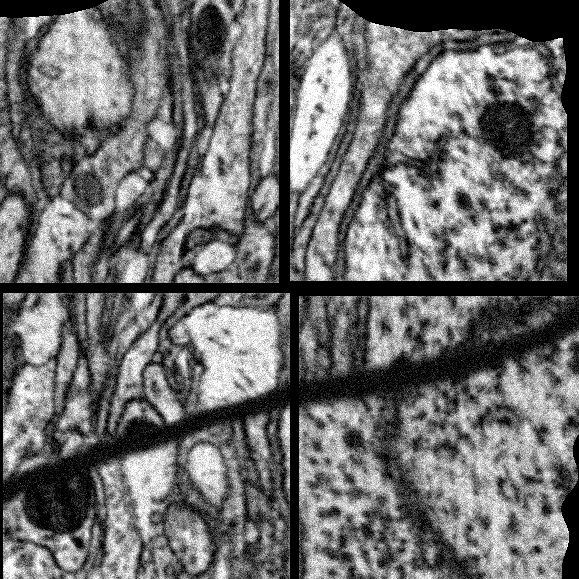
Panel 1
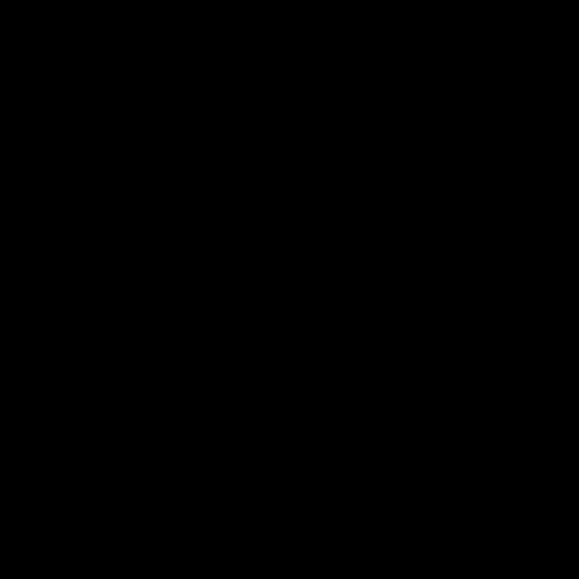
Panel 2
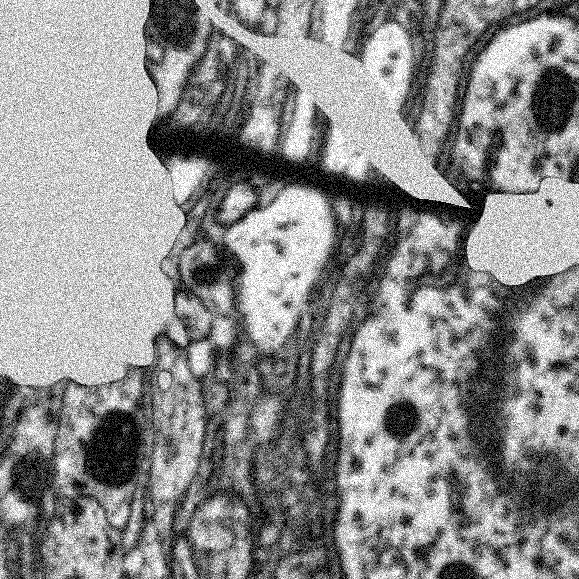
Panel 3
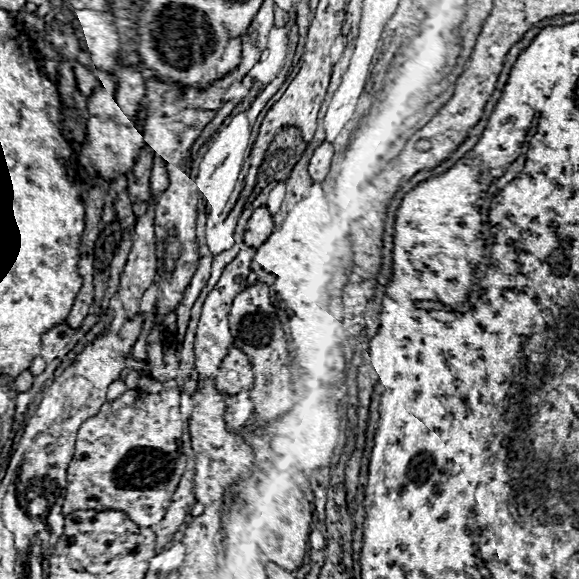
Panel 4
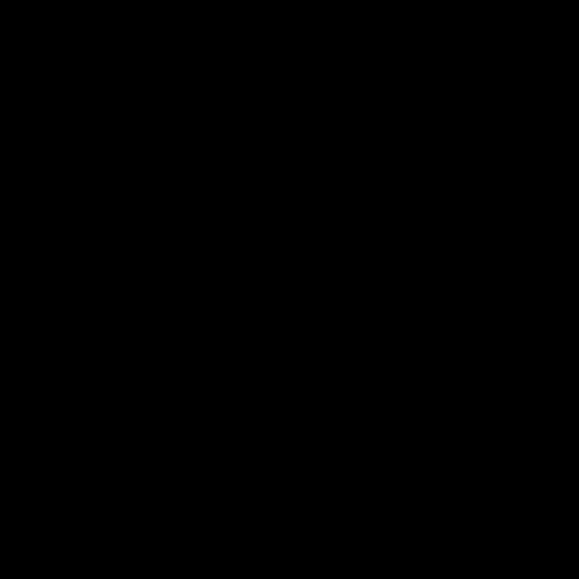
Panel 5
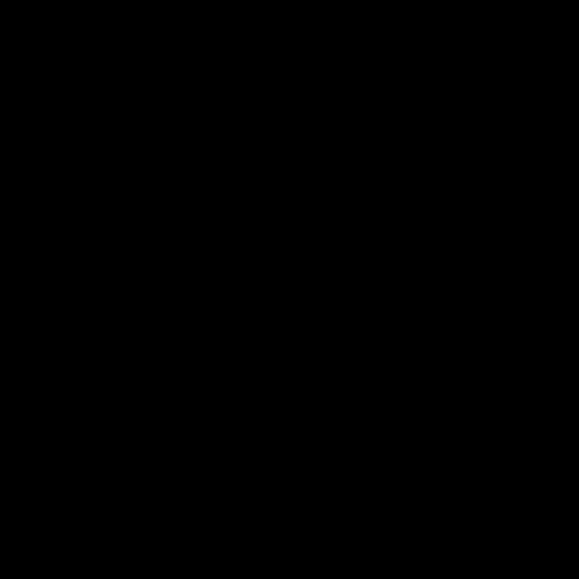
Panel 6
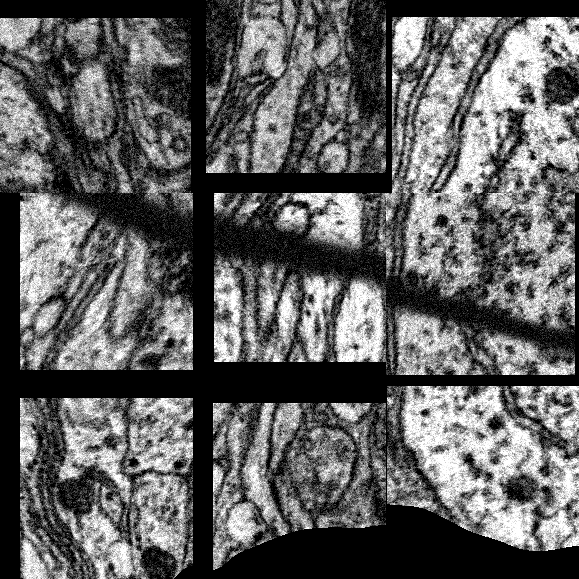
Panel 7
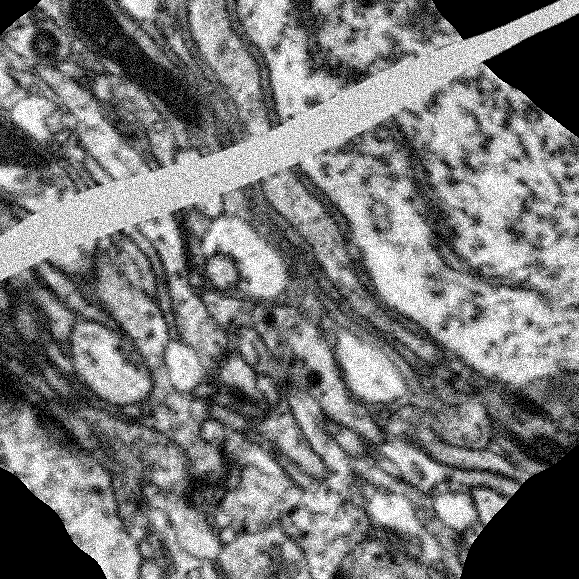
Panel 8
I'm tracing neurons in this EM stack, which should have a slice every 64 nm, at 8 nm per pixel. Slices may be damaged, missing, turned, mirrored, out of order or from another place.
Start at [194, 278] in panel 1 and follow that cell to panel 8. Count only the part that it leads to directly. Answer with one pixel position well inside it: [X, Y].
[220, 270]

